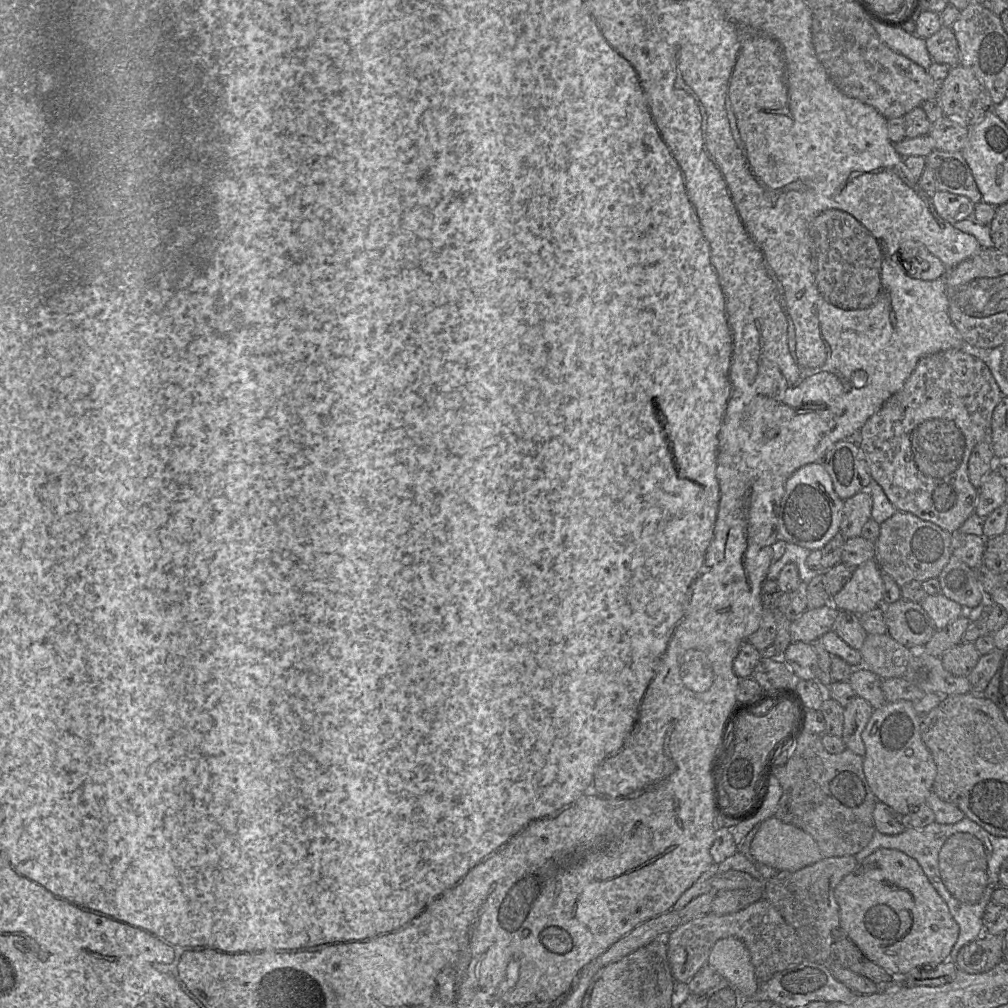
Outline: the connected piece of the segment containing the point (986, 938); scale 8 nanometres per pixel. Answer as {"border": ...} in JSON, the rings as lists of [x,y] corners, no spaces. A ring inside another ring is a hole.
{"border":[[[982,934],[959,951],[955,958],[957,968],[969,974],[992,969],[1003,960],[1003,942],[1003,934]]]}

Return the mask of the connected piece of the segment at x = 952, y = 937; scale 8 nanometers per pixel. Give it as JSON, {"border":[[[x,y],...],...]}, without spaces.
{"border":[[[888,848],[874,851],[842,879],[835,889],[835,898],[840,910],[839,927],[869,960],[895,977],[906,977],[920,965],[940,964],[949,960],[959,936],[959,925],[919,863],[907,854]]]}

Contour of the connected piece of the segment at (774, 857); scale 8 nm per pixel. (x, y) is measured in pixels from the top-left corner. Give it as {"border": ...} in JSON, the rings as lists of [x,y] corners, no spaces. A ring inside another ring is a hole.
{"border":[[[775,816],[760,823],[759,831],[750,844],[750,851],[758,862],[777,871],[797,871],[823,858],[816,841],[810,834],[792,824],[782,822]]]}

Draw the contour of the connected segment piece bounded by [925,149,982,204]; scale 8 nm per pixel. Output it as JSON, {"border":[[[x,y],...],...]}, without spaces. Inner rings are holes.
{"border":[[[934,149],[925,156],[925,162],[934,172],[936,190],[965,196],[973,204],[982,201],[981,193],[961,151]]]}

